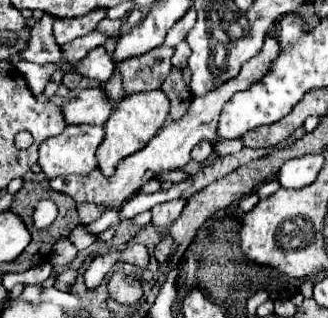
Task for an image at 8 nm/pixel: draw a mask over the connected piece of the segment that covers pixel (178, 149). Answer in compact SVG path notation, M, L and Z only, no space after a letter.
M268 35L268 39L264 41L264 47L262 51L250 59L248 63L244 63L242 71L238 73L238 77L230 79L228 83L224 83L222 87L202 95L202 97L194 97L192 103L190 103L190 109L186 111L186 115L166 127L162 127L160 133L156 133L156 137L150 139L150 143L128 155L126 159L122 159L114 171L112 177L106 177L98 167L88 173L88 175L60 175L60 179L50 179L50 187L56 189L56 191L62 191L70 197L74 197L76 205L88 201L88 203L102 203L102 205L118 205L122 203L126 197L130 197L132 193L136 193L146 181L150 181L156 173L160 171L170 171L170 169L182 169L188 161L190 161L190 151L196 143L200 143L202 139L208 139L213 142L217 139L217 127L218 117L222 113L222 107L224 103L236 93L236 91L242 91L242 89L248 89L250 83L254 83L256 79L260 79L264 75L264 71L268 69L268 65L274 61L274 57L278 55L278 45L276 45L276 39L272 35Z

